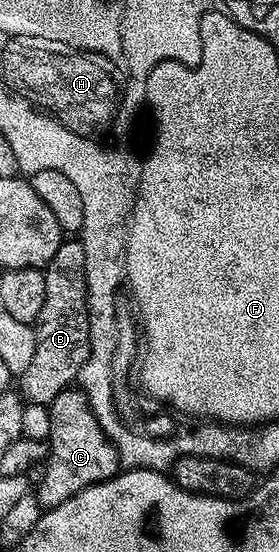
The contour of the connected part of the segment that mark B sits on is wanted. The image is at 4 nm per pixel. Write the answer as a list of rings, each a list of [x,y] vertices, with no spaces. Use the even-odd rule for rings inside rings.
[[[78,239],[61,240],[54,259],[44,269],[46,300],[34,326],[37,346],[26,371],[18,377],[18,392],[30,405],[48,405],[61,391],[75,382],[82,363],[90,351],[90,327],[87,323],[88,288],[86,287],[86,255]]]

